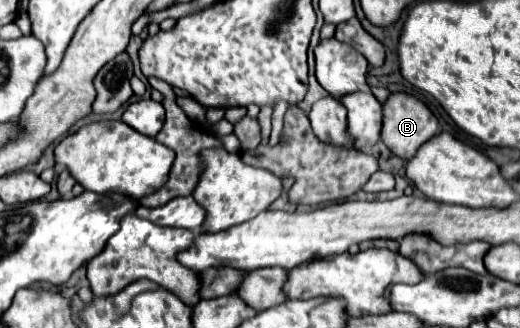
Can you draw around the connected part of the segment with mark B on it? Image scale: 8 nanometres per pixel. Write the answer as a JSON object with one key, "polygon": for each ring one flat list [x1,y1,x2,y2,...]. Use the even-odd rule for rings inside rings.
{"polygon":[[390,94,390,98,384,102,384,124,382,124,382,142,402,160,412,160,418,148,434,138,440,132,436,116,430,112,430,108,420,102,414,96,408,94]]}

